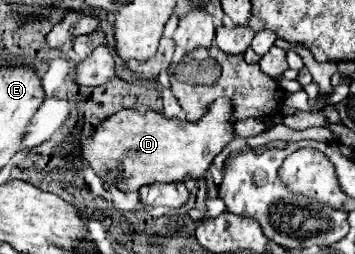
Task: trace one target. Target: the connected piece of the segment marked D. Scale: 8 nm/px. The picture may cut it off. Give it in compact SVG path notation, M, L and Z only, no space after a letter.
M216 99L200 121L190 123L166 117L160 111L124 109L102 121L90 139L82 139L82 163L90 163L104 183L116 183L120 191L138 191L142 185L200 179L214 157L234 137L234 105L230 99Z

